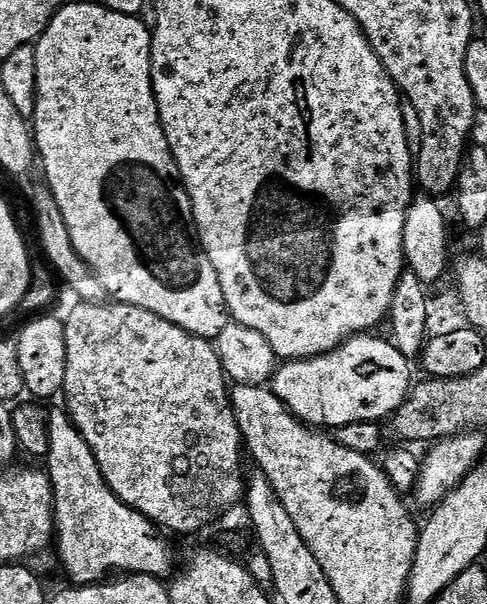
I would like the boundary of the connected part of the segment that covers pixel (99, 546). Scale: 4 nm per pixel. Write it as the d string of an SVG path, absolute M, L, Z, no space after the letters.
M54 410L46 418L49 450L46 457L46 473L52 484L52 506L54 509L54 544L58 549L58 560L62 568L68 571L73 585L99 584L107 572L112 574L139 574L168 578L173 575L172 552L164 540L159 540L152 531L154 525L140 512L128 508L110 490L102 478L99 468L92 459L89 444L82 438L72 419L63 410Z

